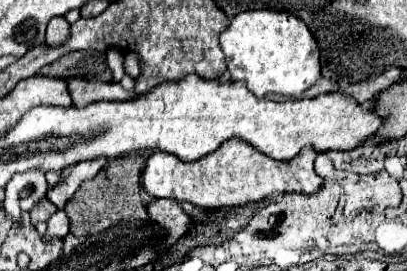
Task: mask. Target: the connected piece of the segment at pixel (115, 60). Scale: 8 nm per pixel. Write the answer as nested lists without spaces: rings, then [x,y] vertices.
[[[112,49],[110,51],[110,57],[112,57],[110,69],[114,73],[114,81],[120,81],[124,77],[124,53],[118,51],[118,49]]]

